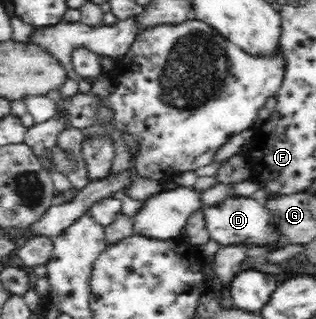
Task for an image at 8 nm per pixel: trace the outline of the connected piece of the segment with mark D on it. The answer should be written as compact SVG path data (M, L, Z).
M230 197L217 206L204 206L201 210L210 238L221 245L246 243L252 246L264 246L276 240L275 231L271 224L271 215L266 210L265 203L244 197Z

